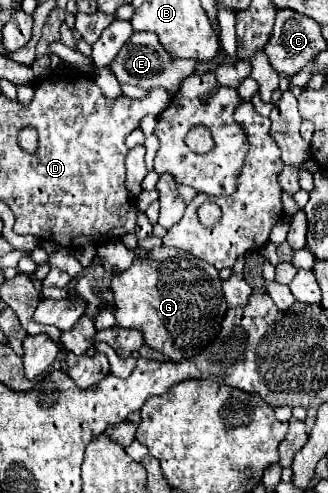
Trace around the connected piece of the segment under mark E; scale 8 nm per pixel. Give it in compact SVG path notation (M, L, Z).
M135 32L123 44L123 48L115 56L115 60L109 64L109 70L115 74L115 78L121 84L141 86L141 88L147 88L147 90L161 86L161 88L173 92L183 78L187 78L187 76L191 76L195 72L195 66L197 66L195 60L171 60L169 54L159 44L155 34L151 34L151 32Z

